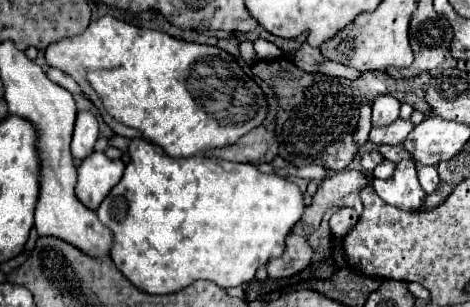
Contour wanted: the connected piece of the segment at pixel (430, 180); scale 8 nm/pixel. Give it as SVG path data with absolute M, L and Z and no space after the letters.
M416 162L416 170L418 170L418 178L420 178L420 184L422 184L424 192L432 194L438 186L438 180L440 180L436 166L426 166L426 164Z

